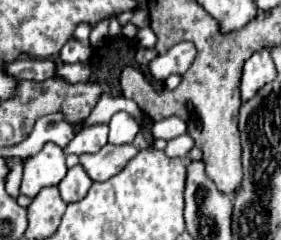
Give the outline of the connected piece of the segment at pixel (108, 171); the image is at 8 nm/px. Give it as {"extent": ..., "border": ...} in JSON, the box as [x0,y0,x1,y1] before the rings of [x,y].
{"extent":[80,144,136,182],"border":[[[106,144],[98,154],[82,154],[80,164],[92,180],[100,182],[118,174],[134,156],[136,148],[132,144],[122,144],[122,146]]]}

